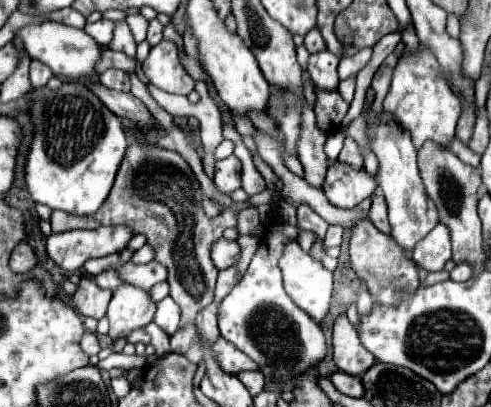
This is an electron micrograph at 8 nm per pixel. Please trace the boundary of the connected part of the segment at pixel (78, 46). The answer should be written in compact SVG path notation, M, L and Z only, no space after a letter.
M42 22L42 24L28 24L20 28L16 36L24 42L24 48L32 58L50 66L54 76L62 80L80 80L80 78L94 76L94 62L98 60L100 46L84 30L58 24L58 22Z

